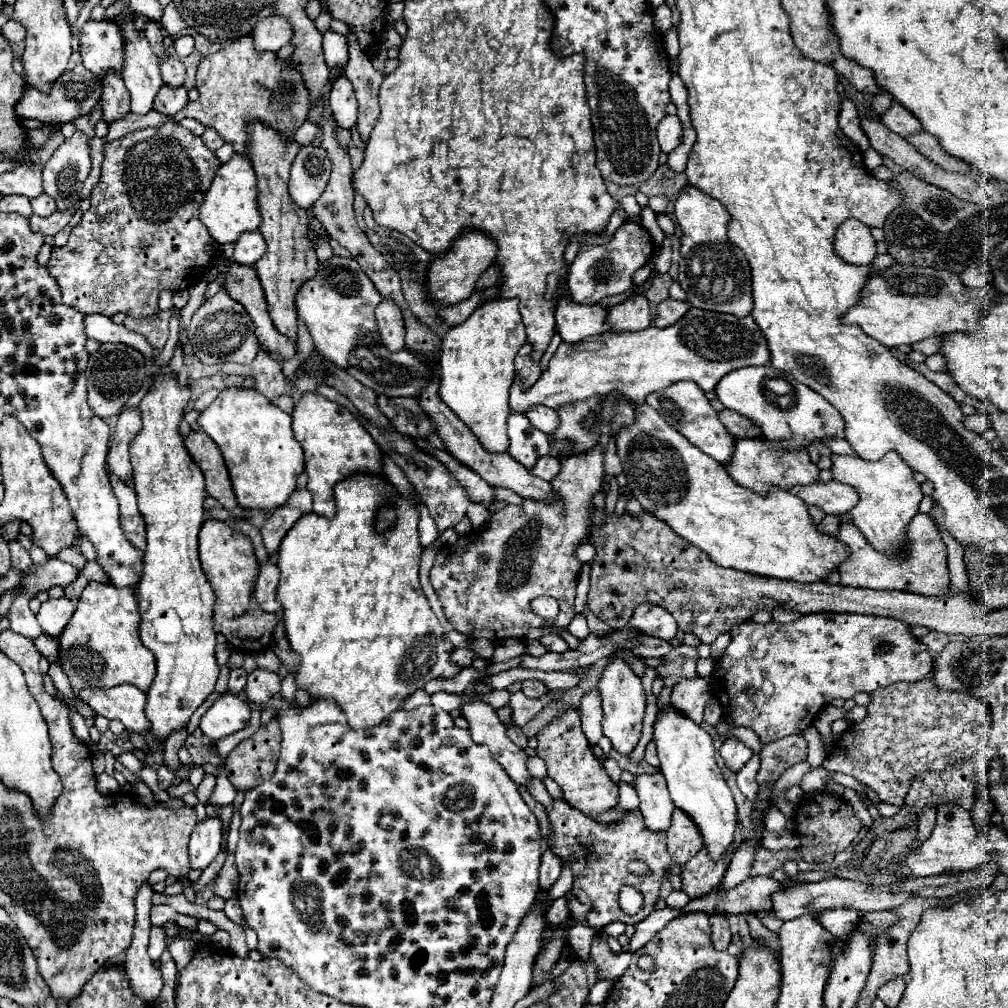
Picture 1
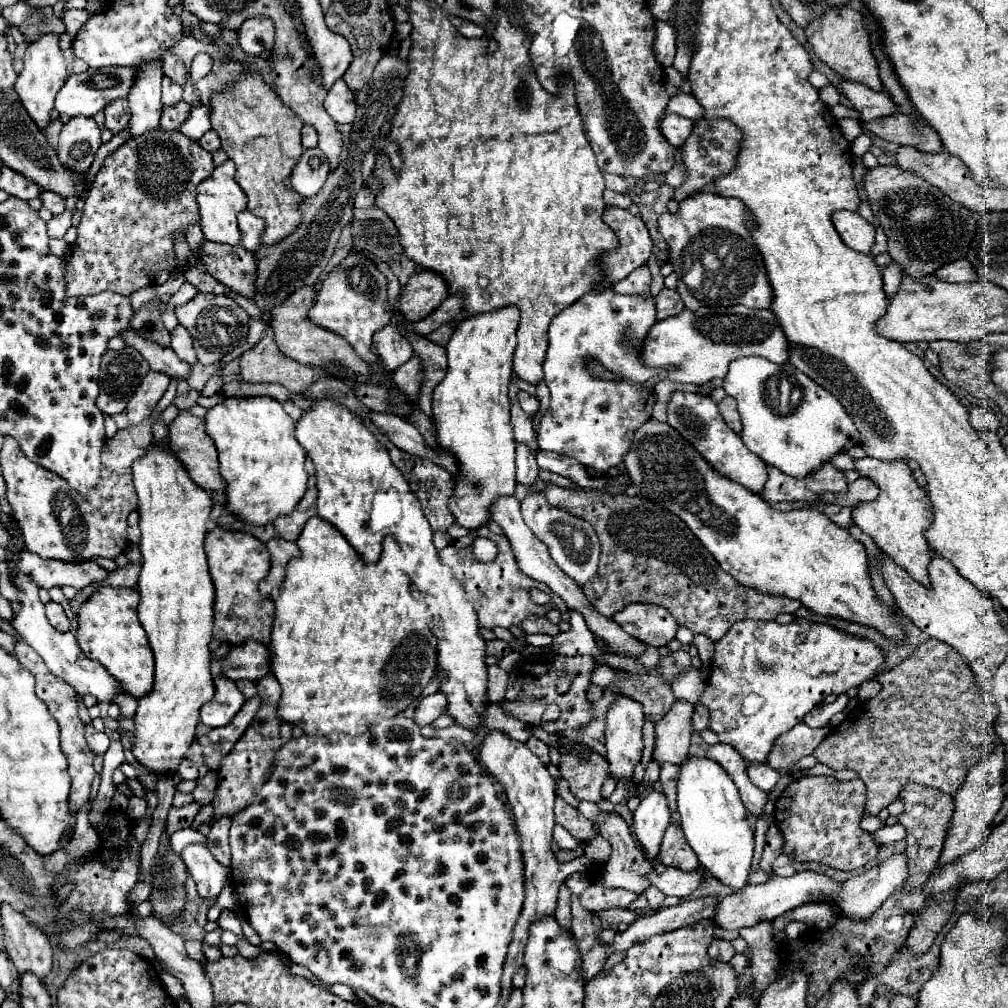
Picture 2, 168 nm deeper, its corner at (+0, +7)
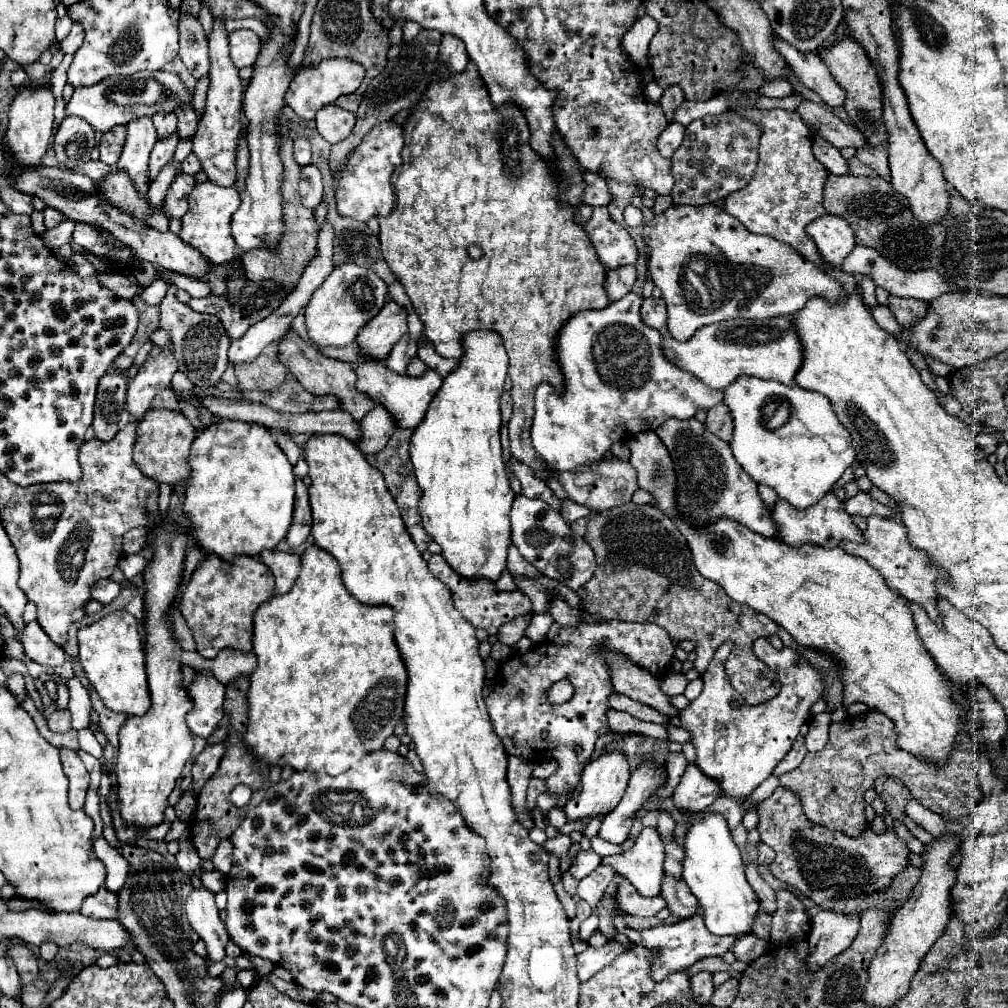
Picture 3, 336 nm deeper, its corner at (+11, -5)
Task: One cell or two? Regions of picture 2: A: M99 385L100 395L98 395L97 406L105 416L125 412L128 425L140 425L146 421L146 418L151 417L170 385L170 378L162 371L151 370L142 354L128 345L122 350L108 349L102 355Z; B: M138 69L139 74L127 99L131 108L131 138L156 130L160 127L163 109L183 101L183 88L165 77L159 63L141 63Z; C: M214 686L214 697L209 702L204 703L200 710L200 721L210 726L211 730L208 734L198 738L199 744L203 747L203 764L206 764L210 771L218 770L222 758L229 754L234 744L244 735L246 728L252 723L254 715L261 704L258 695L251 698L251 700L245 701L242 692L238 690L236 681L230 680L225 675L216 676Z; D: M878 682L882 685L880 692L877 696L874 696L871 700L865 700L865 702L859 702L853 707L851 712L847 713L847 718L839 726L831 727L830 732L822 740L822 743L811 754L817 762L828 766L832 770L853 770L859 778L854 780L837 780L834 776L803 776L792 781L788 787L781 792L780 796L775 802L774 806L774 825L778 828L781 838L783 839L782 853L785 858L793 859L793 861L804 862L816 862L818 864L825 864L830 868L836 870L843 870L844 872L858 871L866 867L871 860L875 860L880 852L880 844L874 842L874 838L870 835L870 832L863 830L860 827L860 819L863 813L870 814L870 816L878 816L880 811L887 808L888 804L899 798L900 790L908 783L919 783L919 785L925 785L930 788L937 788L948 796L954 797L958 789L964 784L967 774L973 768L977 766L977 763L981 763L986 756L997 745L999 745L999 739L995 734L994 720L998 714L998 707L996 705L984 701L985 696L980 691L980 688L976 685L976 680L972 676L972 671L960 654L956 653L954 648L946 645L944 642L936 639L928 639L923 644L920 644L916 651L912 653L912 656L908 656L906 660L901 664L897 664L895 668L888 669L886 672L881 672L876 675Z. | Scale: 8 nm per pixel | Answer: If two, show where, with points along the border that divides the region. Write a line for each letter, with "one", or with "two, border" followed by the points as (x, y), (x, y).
A: two, border (150, 369), (135, 387), (133, 394), (125, 405), (125, 411)
B: two, border (164, 77), (160, 80), (160, 101), (164, 107)
C: two, border (245, 701), (226, 725), (211, 728)
D: two, border (858, 779), (863, 783), (865, 790), (863, 812)

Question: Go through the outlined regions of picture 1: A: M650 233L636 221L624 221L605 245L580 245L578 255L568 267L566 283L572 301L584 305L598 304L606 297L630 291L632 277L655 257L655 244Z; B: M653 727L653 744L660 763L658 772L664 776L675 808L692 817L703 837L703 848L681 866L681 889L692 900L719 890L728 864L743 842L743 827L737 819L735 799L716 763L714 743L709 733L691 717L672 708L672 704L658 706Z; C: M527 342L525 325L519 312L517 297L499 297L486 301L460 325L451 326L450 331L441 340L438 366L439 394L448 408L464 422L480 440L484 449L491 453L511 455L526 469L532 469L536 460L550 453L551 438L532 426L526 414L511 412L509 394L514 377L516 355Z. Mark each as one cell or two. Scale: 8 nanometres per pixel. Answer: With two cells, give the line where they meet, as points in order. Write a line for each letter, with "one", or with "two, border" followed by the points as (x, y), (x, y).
A: one
B: two, border (737, 819), (734, 837), (730, 846), (718, 859), (713, 859), (703, 848)
C: two, border (510, 411), (506, 419), (507, 451)

